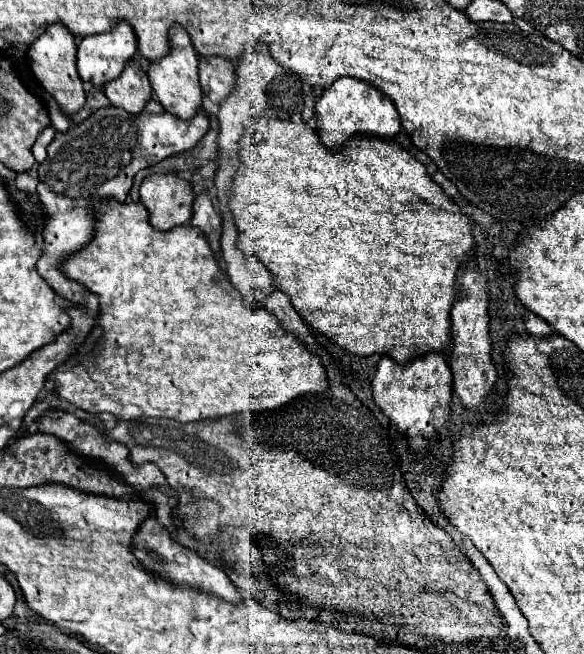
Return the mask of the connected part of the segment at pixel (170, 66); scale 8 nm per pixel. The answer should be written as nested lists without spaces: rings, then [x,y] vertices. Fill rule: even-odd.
[[[175,25],[171,29],[169,37],[171,37],[171,53],[167,57],[159,59],[157,63],[149,63],[147,75],[149,75],[149,81],[155,91],[157,101],[169,113],[173,113],[181,119],[191,119],[201,109],[201,99],[203,99],[203,91],[199,85],[199,57],[197,57],[193,43],[191,43],[189,33],[183,27]]]

